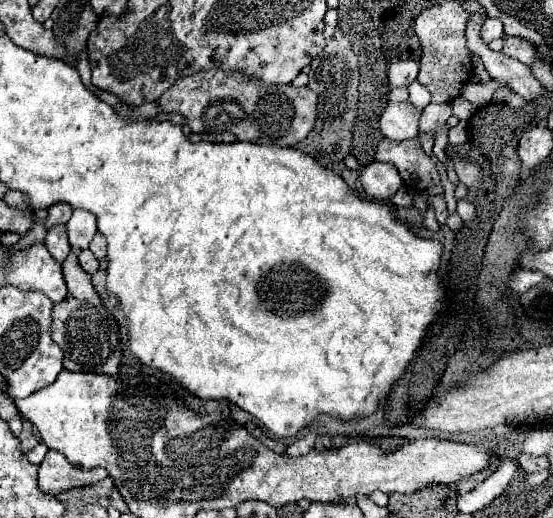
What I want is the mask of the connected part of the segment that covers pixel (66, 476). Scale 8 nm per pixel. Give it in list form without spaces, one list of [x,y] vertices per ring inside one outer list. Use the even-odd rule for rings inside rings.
[[[49,450],[45,460],[39,466],[39,488],[45,494],[57,494],[67,488],[97,484],[105,476],[107,476],[105,468],[83,470],[83,468],[69,464],[61,452]]]

